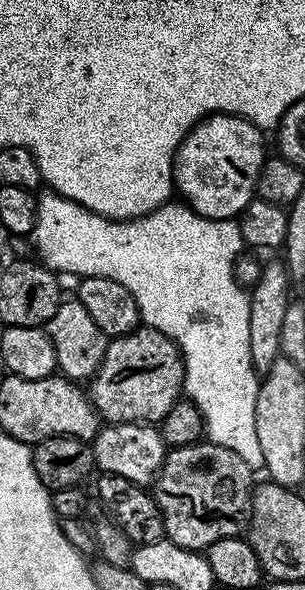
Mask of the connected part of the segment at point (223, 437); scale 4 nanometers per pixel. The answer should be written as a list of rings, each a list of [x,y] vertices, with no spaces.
[[[46,192],[37,198],[37,215],[31,241],[37,245],[36,257],[54,272],[119,280],[119,284],[123,284],[123,288],[135,296],[142,323],[163,332],[163,336],[172,338],[173,343],[181,349],[181,359],[185,361],[183,394],[200,412],[208,441],[223,448],[231,448],[231,452],[236,452],[253,471],[262,469],[263,452],[255,432],[259,372],[251,360],[249,295],[246,287],[237,283],[237,274],[233,271],[237,266],[237,253],[243,250],[241,229],[237,227],[236,221],[204,218],[188,204],[177,200],[166,202],[142,218],[104,218],[61,194]]]

